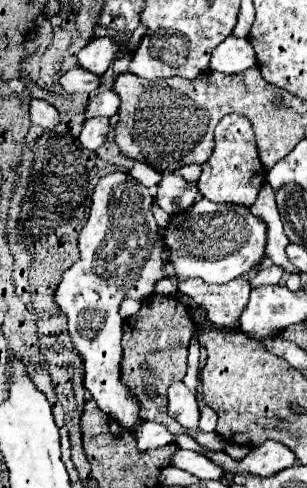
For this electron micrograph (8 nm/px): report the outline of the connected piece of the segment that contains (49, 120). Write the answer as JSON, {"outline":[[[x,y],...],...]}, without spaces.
{"outline":[[[32,98],[30,100],[30,120],[42,126],[44,130],[52,130],[58,124],[58,110],[46,100]]]}

